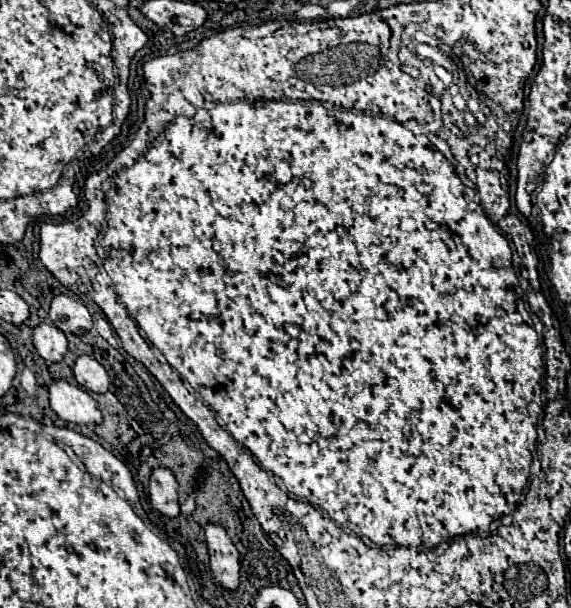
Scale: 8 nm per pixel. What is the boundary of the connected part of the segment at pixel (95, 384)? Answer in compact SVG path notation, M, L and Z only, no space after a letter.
M81 355L75 361L73 375L81 387L85 387L87 391L93 391L93 393L105 393L111 385L111 379L109 379L105 367L89 355Z

